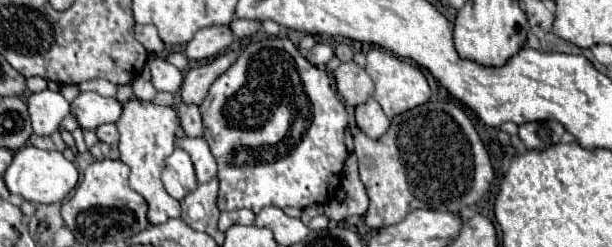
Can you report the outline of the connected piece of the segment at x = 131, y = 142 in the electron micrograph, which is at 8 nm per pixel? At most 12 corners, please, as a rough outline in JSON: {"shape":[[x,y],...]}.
{"shape":[[133,99],[117,121],[129,187],[149,205],[147,221],[181,217],[161,183],[179,117]]}

